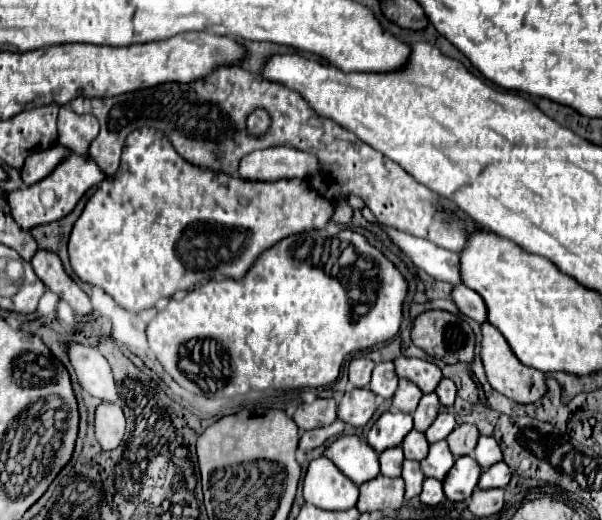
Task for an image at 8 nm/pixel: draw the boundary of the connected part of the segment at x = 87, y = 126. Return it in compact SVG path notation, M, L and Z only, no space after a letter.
M68 105L60 107L60 145L68 147L74 155L88 155L90 143L98 135L98 119L94 115L78 115Z

